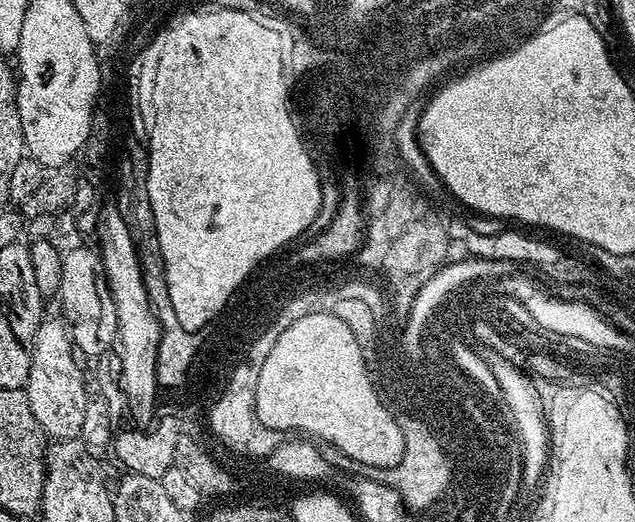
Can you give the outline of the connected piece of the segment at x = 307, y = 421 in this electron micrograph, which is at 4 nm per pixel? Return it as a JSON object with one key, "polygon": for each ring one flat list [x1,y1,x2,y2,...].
{"polygon":[[314,313,294,321,294,325,274,341,274,349,270,349,270,357,266,357,266,365,262,365,262,373,258,376,256,412,262,425,281,433,305,431,308,435,317,435,317,440,332,443,361,468,398,465,404,453,402,430,380,399,368,392,368,382,362,381,362,357,354,333,339,317]]}

